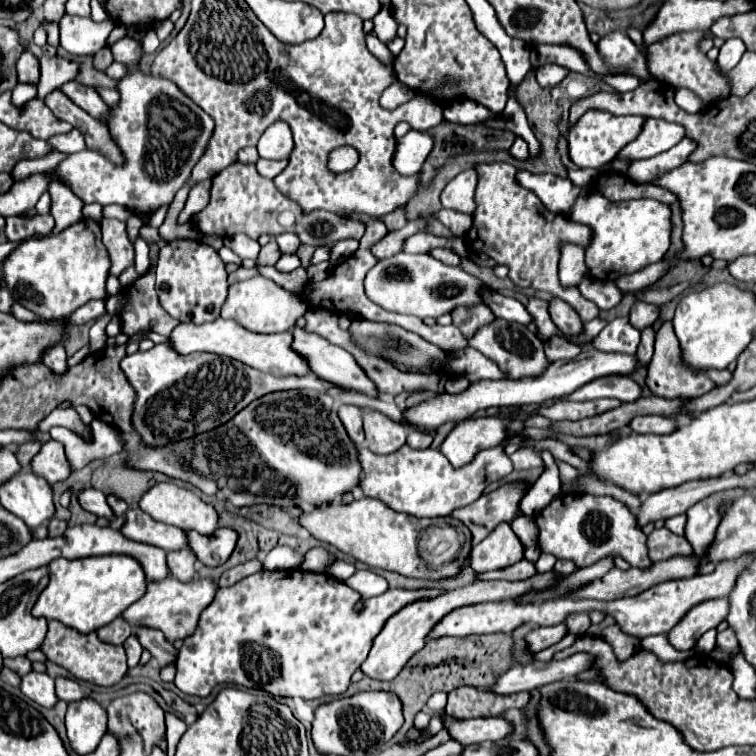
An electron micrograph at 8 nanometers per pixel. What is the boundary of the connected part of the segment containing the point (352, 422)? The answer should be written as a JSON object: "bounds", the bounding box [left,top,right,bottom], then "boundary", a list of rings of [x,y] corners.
{"bounds":[339,404,365,446],"boundary":[[[347,404],[347,406],[339,408],[339,418],[341,418],[341,422],[343,422],[343,426],[345,426],[345,430],[351,436],[351,440],[353,440],[355,446],[361,446],[365,442],[361,416],[363,416],[363,410],[357,408],[357,406]]]}

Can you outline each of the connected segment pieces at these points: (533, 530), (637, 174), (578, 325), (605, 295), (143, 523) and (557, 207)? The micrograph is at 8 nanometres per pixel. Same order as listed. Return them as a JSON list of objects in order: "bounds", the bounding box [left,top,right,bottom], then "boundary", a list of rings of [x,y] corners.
[{"bounds":[511,516,537,548],"boundary":[[[519,516],[517,520],[513,520],[511,528],[513,528],[513,532],[517,534],[517,538],[521,540],[521,544],[523,544],[525,548],[537,544],[537,524],[535,524],[533,518]]]},{"bounds":[629,138,695,182],"boundary":[[[683,138],[679,144],[675,144],[671,150],[661,152],[653,158],[645,158],[645,160],[635,160],[629,168],[629,178],[633,178],[635,182],[651,182],[653,178],[681,166],[687,162],[687,156],[695,150],[695,142],[689,138]]]},{"bounds":[549,298,583,336],"boundary":[[[553,298],[549,302],[549,316],[563,334],[575,336],[583,330],[583,322],[579,320],[579,314],[561,298]]]},{"bounds":[579,276,623,310],"boundary":[[[587,276],[581,284],[579,284],[579,292],[583,298],[591,300],[593,304],[597,304],[599,310],[611,310],[613,306],[617,306],[623,298],[623,292],[613,284],[613,282],[603,282],[603,280],[595,280],[591,276]]]},{"bounds":[123,508,189,552],"boundary":[[[129,508],[125,512],[125,524],[123,526],[125,526],[123,534],[129,540],[151,544],[151,546],[159,546],[165,552],[189,548],[187,546],[187,534],[183,530],[153,520],[141,508]]]},{"bounds":[516,171,581,214],"boundary":[[[519,171],[516,175],[517,182],[535,192],[543,206],[547,206],[549,212],[567,214],[573,206],[573,200],[579,196],[581,188],[573,186],[567,178],[557,178],[553,174],[532,174],[527,171]]]}]

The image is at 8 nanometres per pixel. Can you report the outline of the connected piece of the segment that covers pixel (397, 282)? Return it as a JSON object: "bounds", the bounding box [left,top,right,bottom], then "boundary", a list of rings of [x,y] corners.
{"bounds":[365,254,483,318],"boundary":[[[395,254],[377,262],[365,276],[365,292],[371,302],[389,312],[411,314],[417,318],[437,318],[457,306],[479,304],[481,286],[483,282],[479,278],[467,274],[459,266],[445,266],[429,254]]]}

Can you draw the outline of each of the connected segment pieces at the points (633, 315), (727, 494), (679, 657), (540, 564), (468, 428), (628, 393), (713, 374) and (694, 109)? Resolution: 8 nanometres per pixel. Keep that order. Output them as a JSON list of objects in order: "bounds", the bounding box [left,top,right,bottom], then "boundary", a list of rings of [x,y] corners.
[{"bounds":[629,302,659,330],"boundary":[[[635,302],[631,306],[631,312],[629,312],[629,322],[637,328],[637,330],[643,330],[647,326],[651,326],[657,318],[659,318],[659,306],[655,304],[647,304],[647,302]]]},{"bounds":[685,488,745,552],"boundary":[[[741,488],[717,492],[687,510],[685,538],[693,546],[693,552],[703,552],[703,548],[707,548],[707,544],[711,544],[711,540],[715,540],[715,528],[721,522],[719,510],[717,510],[719,504],[737,500],[743,494],[745,494],[745,490],[741,490]]]},{"bounds":[641,634,693,662],"boundary":[[[657,634],[657,636],[643,638],[643,640],[641,640],[641,648],[655,652],[663,662],[683,662],[683,660],[687,660],[687,658],[693,654],[693,650],[689,650],[689,652],[679,652],[679,650],[675,650],[675,648],[669,644],[669,640],[667,640],[665,634]]]},{"bounds":[535,553,557,573],"boundary":[[[541,553],[538,561],[535,563],[535,568],[538,573],[545,573],[553,569],[557,559],[547,553]]]},{"bounds":[439,408,515,468],"boundary":[[[501,408],[501,414],[497,416],[459,422],[439,450],[455,468],[467,466],[481,450],[493,448],[505,438],[505,426],[509,424],[509,414],[513,410],[515,408]]]},{"bounds":[565,376,643,402],"boundary":[[[605,376],[601,380],[593,380],[591,384],[585,384],[583,388],[575,390],[571,396],[565,396],[567,400],[595,400],[595,398],[617,398],[621,402],[635,402],[641,398],[643,388],[633,380],[625,376]]]},{"bounds":[647,322,731,398],"boundary":[[[663,322],[663,326],[657,330],[657,338],[655,338],[655,354],[651,364],[647,366],[647,388],[663,398],[697,398],[703,396],[705,392],[713,390],[719,384],[727,384],[731,380],[731,372],[727,370],[695,370],[691,366],[687,366],[681,358],[681,348],[679,348],[679,340],[673,332],[673,324],[671,322]]]},{"bounds":[675,88,705,114],"boundary":[[[679,88],[679,90],[675,92],[675,102],[677,102],[685,112],[689,112],[689,114],[697,114],[697,112],[703,110],[703,106],[705,106],[705,102],[703,102],[699,96],[695,96],[691,90],[687,90],[687,88]]]}]

